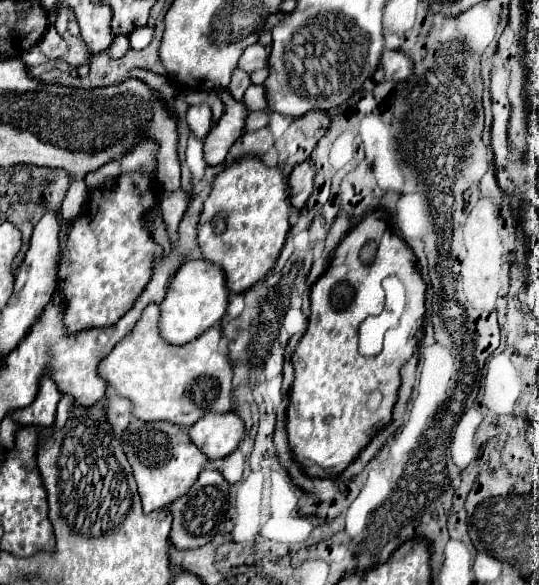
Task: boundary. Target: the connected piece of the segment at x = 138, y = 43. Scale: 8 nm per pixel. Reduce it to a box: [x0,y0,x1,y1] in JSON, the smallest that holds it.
[130,26,153,50]

